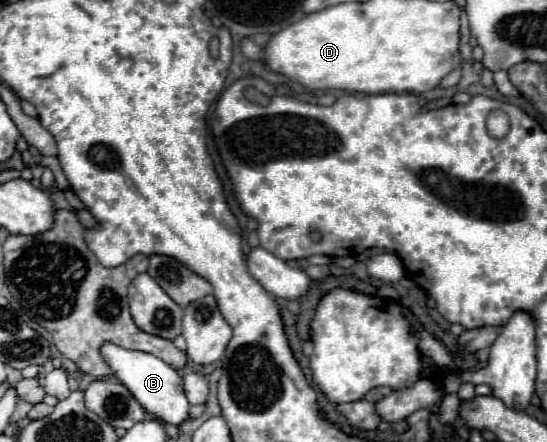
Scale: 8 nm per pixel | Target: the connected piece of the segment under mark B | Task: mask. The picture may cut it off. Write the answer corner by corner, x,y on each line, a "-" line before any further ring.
103,343
99,353
101,353
103,361
111,367
117,381
121,381
133,393
133,397
137,397
137,401
141,401
141,407
149,415
153,415
157,421
169,423
169,425
181,425
189,417
189,401
181,387
181,375
171,365
167,365
165,361
161,361
155,355
123,349
115,343

